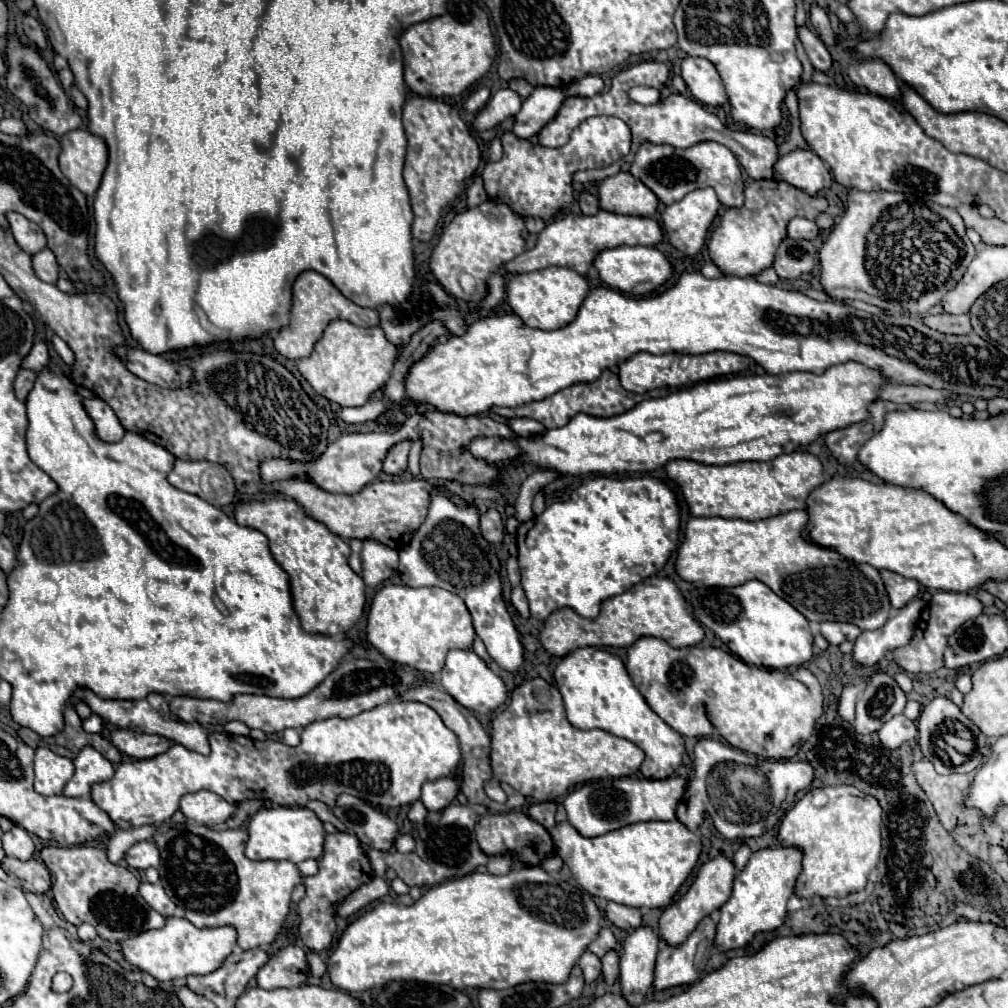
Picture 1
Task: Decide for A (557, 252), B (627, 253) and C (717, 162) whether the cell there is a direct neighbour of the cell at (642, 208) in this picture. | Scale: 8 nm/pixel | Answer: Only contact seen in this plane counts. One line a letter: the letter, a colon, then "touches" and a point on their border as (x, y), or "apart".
A: touches (625, 215)
B: apart
C: touches (645, 185)

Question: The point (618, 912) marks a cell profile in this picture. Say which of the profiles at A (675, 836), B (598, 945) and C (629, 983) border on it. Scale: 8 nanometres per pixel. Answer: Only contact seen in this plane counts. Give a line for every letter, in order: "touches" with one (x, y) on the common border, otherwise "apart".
A: touches (623, 904)
B: touches (610, 925)
C: touches (636, 927)

